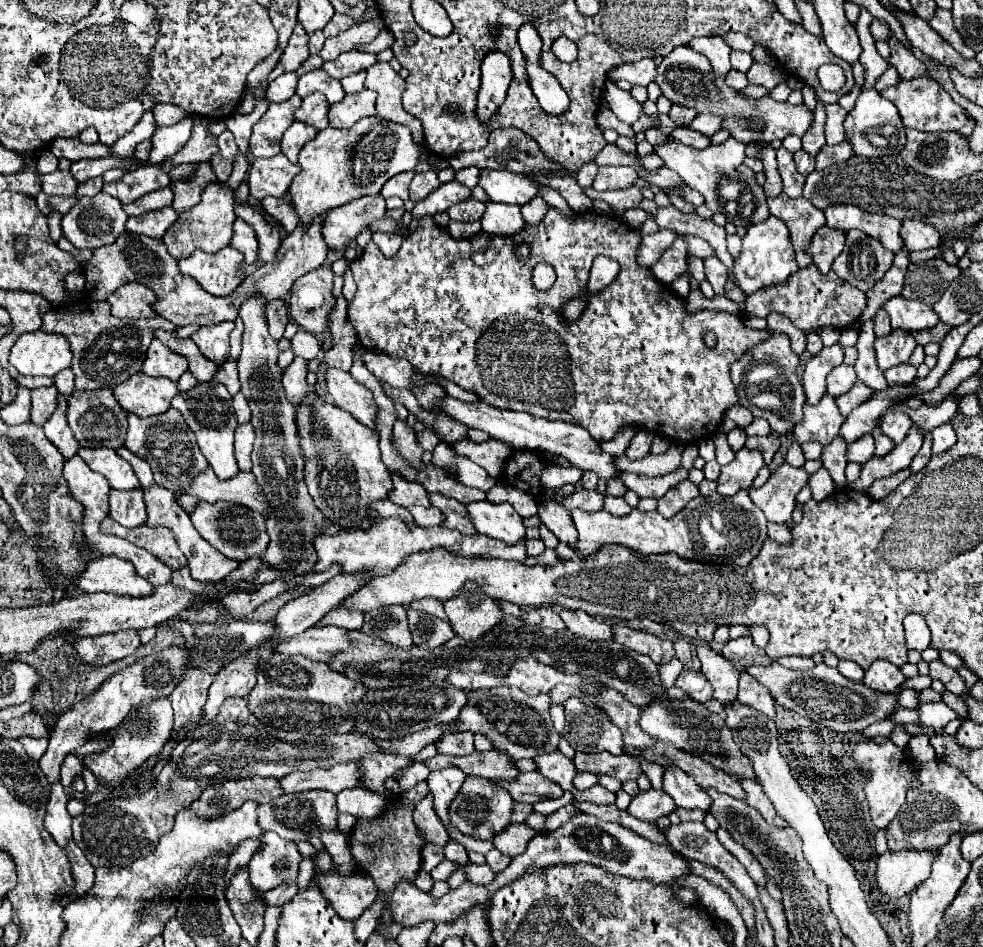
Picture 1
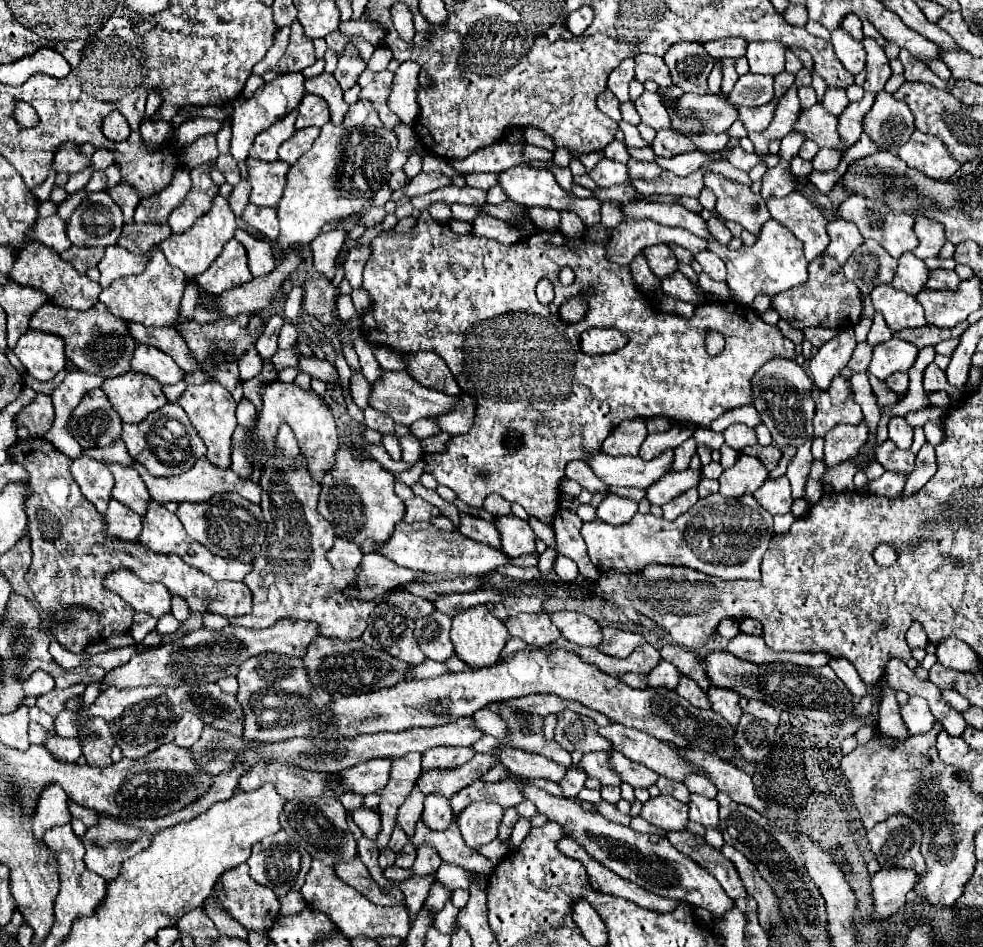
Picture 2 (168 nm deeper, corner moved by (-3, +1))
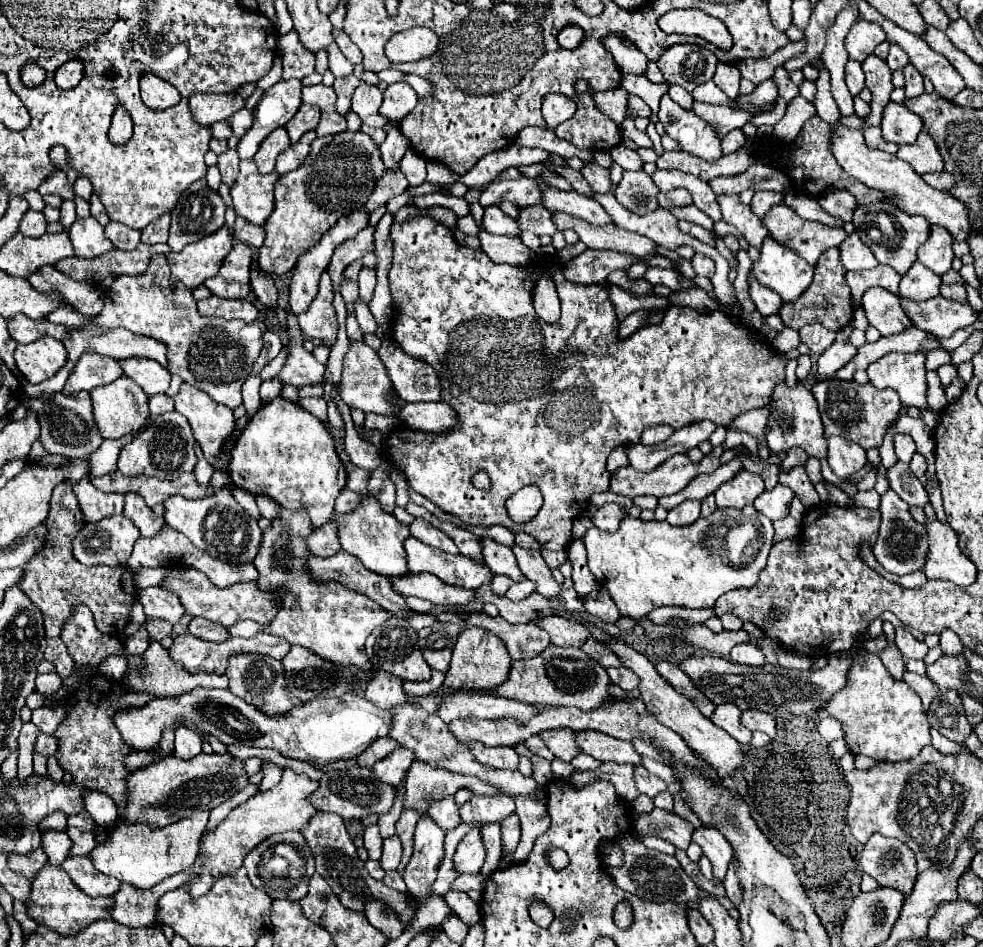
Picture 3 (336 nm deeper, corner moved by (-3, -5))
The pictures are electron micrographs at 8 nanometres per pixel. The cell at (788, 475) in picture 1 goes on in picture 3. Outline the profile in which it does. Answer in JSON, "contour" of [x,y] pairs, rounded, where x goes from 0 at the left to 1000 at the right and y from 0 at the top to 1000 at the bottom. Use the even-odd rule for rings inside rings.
{"contour":[[[789,512],[785,518],[777,518],[769,529],[767,529],[767,535],[777,542],[781,548],[789,550],[789,548],[798,548],[802,546],[802,537],[804,537],[804,531],[808,527],[808,518],[804,514],[798,514],[798,512]]]}

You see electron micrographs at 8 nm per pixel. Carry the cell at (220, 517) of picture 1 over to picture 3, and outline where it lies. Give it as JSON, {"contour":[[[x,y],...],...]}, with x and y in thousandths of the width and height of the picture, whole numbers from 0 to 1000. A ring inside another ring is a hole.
{"contour":[[[226,516],[214,525],[197,529],[175,523],[167,529],[167,550],[171,556],[187,563],[201,580],[212,582],[216,588],[222,588],[226,592],[238,592],[238,597],[258,592],[267,571],[267,561],[262,556],[262,550],[256,548],[240,531],[235,516]]]}

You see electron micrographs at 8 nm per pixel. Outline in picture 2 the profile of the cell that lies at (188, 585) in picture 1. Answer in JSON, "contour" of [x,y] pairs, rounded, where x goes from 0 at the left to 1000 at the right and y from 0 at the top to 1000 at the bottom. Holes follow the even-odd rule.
{"contour":[[[287,447],[283,453],[283,459],[279,464],[281,480],[267,493],[267,542],[269,548],[273,550],[273,561],[271,561],[271,573],[267,576],[264,586],[256,592],[256,605],[250,607],[248,618],[256,624],[258,637],[256,637],[256,647],[236,652],[236,660],[246,660],[252,664],[269,664],[275,662],[281,654],[293,652],[293,654],[307,654],[307,656],[321,656],[326,660],[326,671],[330,673],[344,673],[344,675],[366,675],[366,671],[372,664],[372,654],[376,645],[383,641],[380,635],[368,635],[368,633],[354,633],[348,628],[348,622],[356,616],[360,609],[358,603],[348,603],[342,605],[338,597],[332,590],[334,580],[340,573],[340,559],[338,554],[323,542],[323,523],[326,523],[326,512],[323,508],[315,502],[311,489],[299,491],[299,487],[305,485],[307,474],[303,472],[303,466],[299,461],[299,455],[293,451],[293,447]]]}

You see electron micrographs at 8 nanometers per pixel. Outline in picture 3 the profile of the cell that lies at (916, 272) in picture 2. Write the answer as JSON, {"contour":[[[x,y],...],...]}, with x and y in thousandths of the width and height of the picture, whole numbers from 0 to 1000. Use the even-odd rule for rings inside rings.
{"contour":[[[930,278],[928,284],[916,297],[916,314],[928,318],[942,318],[956,312],[958,295],[952,288],[946,288],[938,278]]]}

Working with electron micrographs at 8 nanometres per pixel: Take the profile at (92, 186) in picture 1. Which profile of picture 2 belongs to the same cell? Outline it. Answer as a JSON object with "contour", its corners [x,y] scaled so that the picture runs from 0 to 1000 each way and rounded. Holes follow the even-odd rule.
{"contour":[[[87,200],[77,202],[75,206],[69,206],[69,210],[59,219],[59,227],[61,227],[65,233],[69,233],[69,231],[71,231],[71,227],[73,227],[73,223],[79,219],[79,214],[81,214],[87,206],[90,206],[90,204],[87,204]]]}

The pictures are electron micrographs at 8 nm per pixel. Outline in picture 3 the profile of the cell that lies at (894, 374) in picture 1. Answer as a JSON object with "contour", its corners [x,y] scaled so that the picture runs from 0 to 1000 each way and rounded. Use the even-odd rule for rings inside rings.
{"contour":[[[844,400],[830,404],[826,409],[828,421],[832,423],[832,432],[838,445],[838,459],[846,461],[859,461],[869,468],[873,468],[877,474],[887,474],[895,472],[901,455],[911,447],[916,438],[916,423],[914,415],[907,411],[889,411],[889,407],[873,407],[871,402],[855,402],[855,400]]]}

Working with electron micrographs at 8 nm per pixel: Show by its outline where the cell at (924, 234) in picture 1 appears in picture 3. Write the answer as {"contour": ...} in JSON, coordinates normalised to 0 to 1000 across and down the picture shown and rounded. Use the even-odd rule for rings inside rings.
{"contour":[[[948,238],[942,259],[934,263],[934,276],[952,290],[960,290],[966,284],[968,273],[970,273],[970,265],[968,265],[966,246],[954,238]]]}

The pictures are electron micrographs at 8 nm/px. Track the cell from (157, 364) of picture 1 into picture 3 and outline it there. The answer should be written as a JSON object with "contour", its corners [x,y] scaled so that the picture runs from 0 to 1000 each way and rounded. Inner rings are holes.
{"contour":[[[140,377],[124,379],[120,383],[126,390],[126,396],[132,398],[138,407],[142,407],[151,419],[169,415],[173,407],[173,394],[163,383],[153,379],[140,379]]]}

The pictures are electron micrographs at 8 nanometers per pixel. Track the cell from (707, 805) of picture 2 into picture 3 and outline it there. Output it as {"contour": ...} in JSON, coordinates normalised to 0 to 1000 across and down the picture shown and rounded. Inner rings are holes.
{"contour":[[[722,873],[708,875],[706,888],[714,894],[716,903],[722,907],[726,926],[730,930],[737,930],[739,920],[741,920],[741,913],[743,913],[743,909],[747,905],[747,899],[745,899],[743,890],[734,884],[734,880],[730,880],[728,875],[722,875]]]}

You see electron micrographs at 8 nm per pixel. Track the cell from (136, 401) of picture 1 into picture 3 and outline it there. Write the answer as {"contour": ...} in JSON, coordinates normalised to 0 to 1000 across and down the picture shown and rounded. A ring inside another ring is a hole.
{"contour":[[[124,398],[112,407],[104,407],[92,413],[92,421],[94,421],[94,436],[96,436],[96,445],[100,449],[100,457],[104,459],[104,464],[122,464],[124,459],[136,457],[140,455],[149,442],[153,440],[151,434],[151,419],[149,415],[144,415],[144,411],[140,411],[140,407],[136,407],[132,400]]]}

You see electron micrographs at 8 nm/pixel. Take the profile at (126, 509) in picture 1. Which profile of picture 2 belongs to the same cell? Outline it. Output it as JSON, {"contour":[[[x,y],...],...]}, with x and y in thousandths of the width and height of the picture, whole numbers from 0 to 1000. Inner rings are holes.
{"contour":[[[112,527],[108,550],[110,550],[110,567],[140,571],[140,565],[144,561],[144,546],[126,531],[122,531],[120,527]]]}

